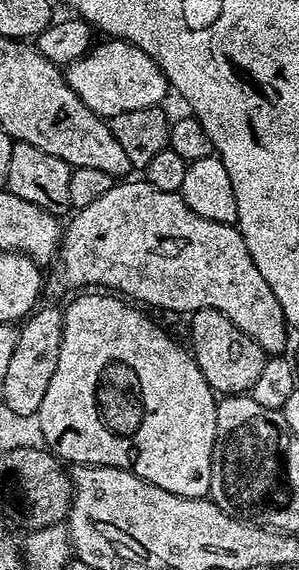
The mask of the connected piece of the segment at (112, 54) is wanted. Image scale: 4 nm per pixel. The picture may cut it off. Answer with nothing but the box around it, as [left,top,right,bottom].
[66,39,170,119]

